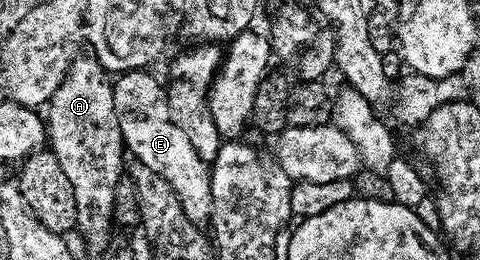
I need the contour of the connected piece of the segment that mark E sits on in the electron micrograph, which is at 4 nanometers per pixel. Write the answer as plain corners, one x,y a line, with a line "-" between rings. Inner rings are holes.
142,69
116,76
113,96
117,102
117,114
121,116
121,136
136,162
147,165
147,169
159,173
159,177
171,185
189,220
198,225
208,224
211,213
210,164
195,151
191,137
175,118
175,107
169,104
164,85
149,74
153,73

